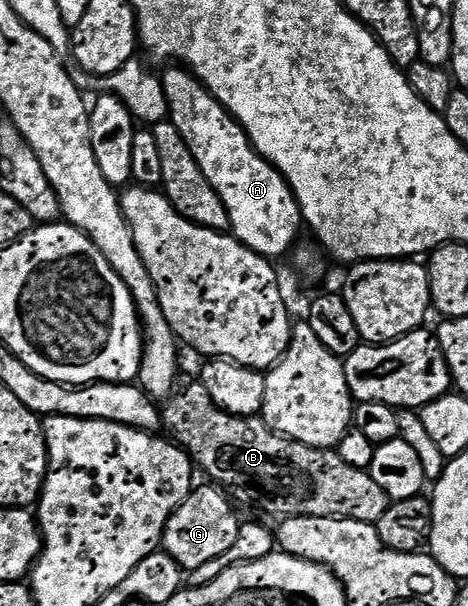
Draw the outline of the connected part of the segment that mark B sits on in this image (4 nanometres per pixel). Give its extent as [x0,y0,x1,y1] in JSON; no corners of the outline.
[161,381,391,525]

